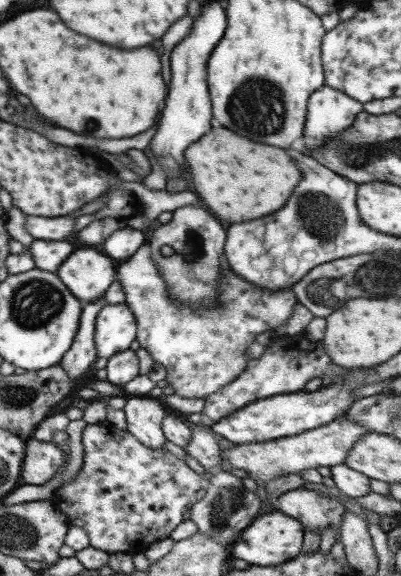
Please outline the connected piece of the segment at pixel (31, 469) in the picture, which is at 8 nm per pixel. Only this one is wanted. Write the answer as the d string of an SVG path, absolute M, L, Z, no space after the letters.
M28 440L24 443L24 459L20 476L30 485L46 483L57 472L65 459L63 452L52 441Z

